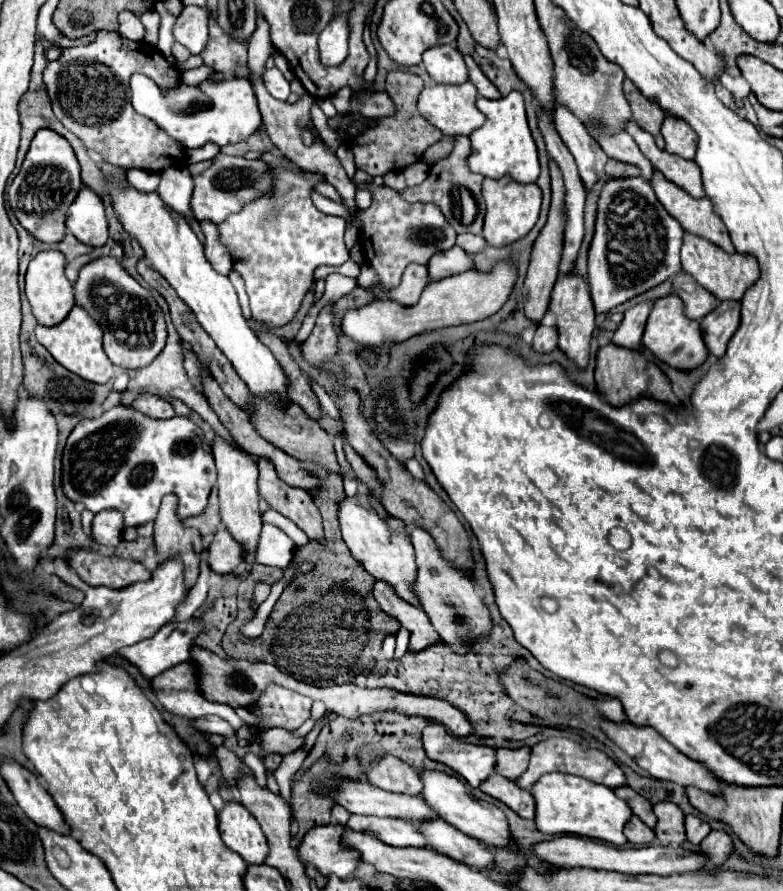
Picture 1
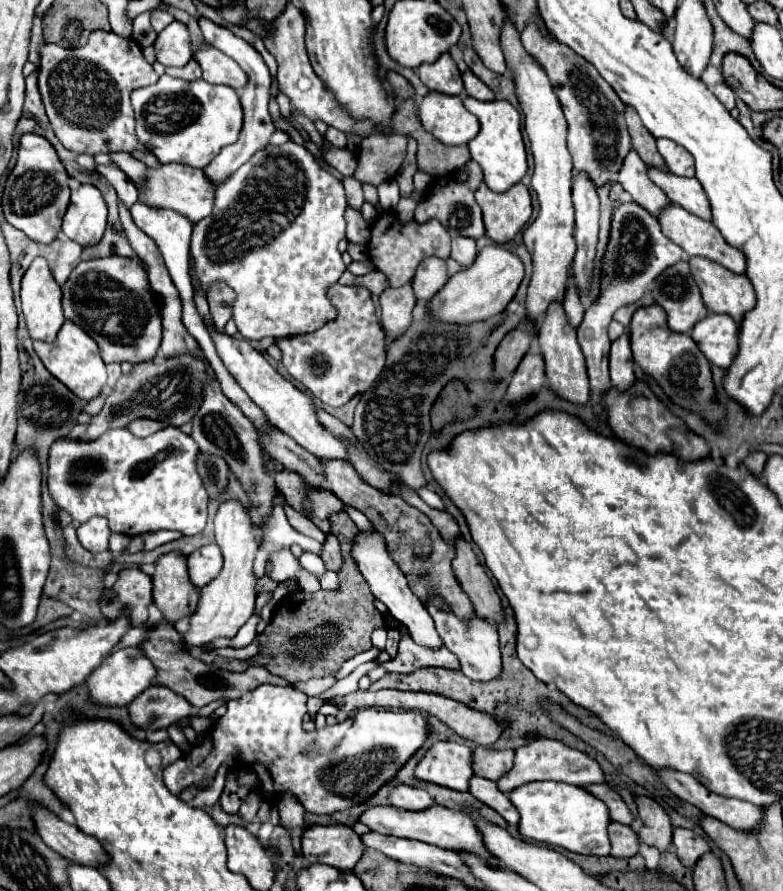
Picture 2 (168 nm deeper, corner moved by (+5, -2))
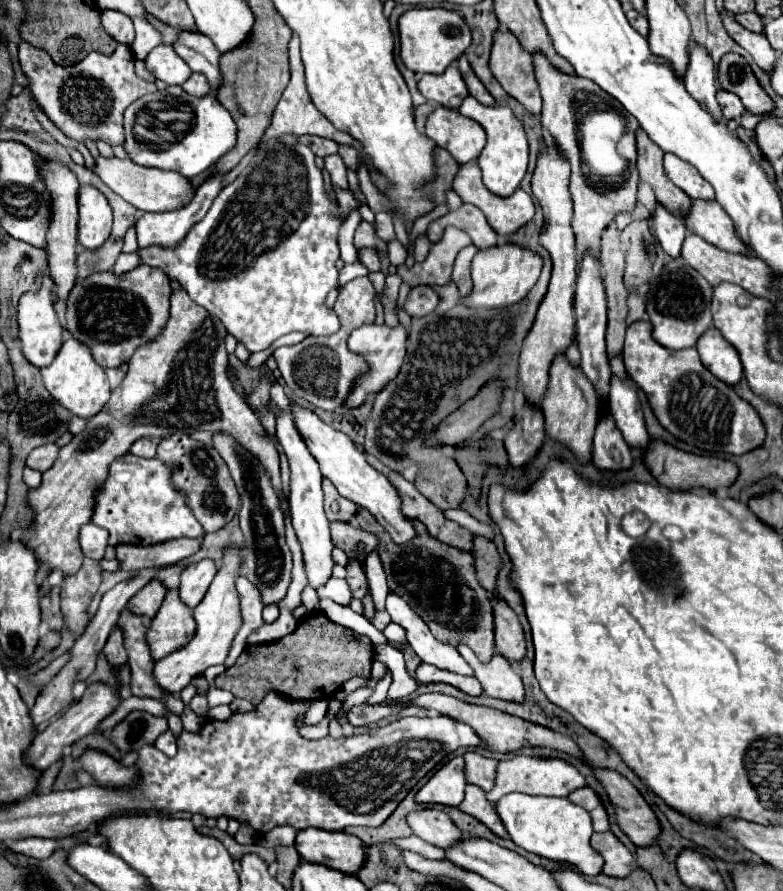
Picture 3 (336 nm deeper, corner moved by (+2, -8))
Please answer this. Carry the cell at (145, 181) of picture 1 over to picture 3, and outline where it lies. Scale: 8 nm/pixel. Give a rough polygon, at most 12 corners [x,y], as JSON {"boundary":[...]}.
{"boundary":[[225,176],[207,178],[185,208],[143,214],[139,246],[173,246],[205,216]]}

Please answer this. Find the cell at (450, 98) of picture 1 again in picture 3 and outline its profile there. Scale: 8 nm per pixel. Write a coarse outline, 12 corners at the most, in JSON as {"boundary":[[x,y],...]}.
{"boundary":[[445,106],[429,114],[427,136],[459,164],[485,148],[481,124]]}

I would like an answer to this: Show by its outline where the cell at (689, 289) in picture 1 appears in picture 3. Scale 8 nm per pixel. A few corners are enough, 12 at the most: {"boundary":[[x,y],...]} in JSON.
{"boundary":[[683,260],[649,282],[653,338],[681,350],[713,326],[709,282]]}

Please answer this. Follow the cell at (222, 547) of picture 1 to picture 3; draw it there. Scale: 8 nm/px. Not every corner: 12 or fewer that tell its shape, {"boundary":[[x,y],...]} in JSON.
{"boundary":[[213,560],[189,564],[181,572],[181,600],[195,608],[215,574]]}

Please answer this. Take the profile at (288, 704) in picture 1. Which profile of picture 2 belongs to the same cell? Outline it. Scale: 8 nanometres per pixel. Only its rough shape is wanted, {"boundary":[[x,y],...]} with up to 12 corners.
{"boundary":[[262,684],[164,770],[180,794],[242,760],[306,812],[372,796],[424,744],[420,712],[304,732],[308,696]]}

